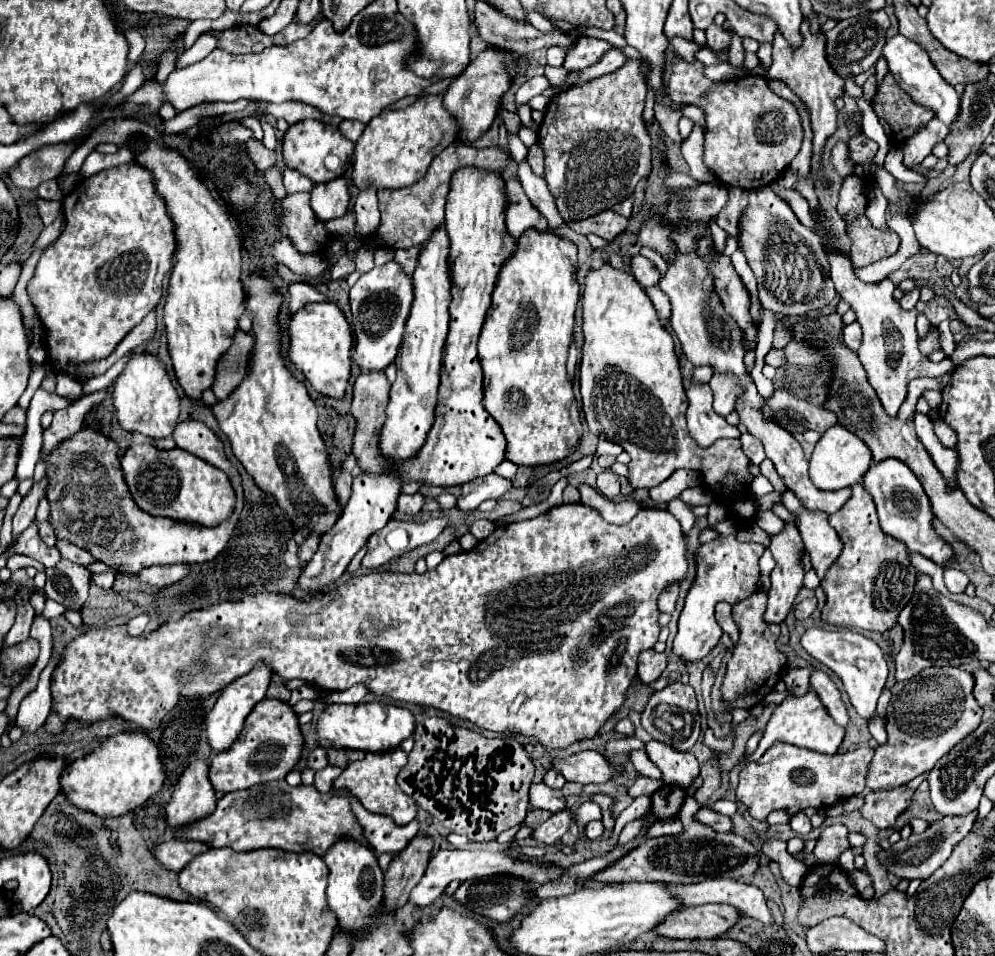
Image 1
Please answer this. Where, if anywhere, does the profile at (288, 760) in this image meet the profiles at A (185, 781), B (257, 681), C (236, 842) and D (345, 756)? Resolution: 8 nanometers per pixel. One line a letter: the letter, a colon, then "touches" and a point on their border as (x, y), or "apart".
A: touches (210, 780)
B: touches (242, 728)
C: touches (251, 786)
D: apart

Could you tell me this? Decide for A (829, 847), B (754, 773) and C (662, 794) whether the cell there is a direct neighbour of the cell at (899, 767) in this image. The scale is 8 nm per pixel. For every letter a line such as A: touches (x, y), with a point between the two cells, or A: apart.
A: apart
B: touches (868, 767)
C: apart

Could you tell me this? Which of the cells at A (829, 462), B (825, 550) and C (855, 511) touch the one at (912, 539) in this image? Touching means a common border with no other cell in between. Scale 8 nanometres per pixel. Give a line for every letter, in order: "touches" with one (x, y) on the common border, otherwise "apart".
A: touches (865, 472)
B: apart
C: touches (878, 521)

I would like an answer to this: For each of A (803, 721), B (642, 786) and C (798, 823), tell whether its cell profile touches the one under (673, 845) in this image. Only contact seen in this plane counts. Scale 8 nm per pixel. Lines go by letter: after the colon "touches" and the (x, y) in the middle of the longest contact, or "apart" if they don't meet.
A: apart
B: apart
C: apart

